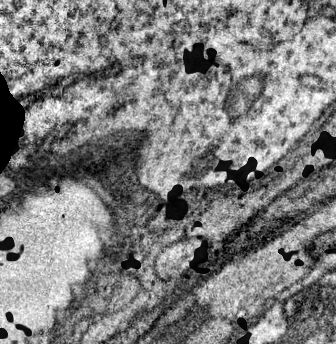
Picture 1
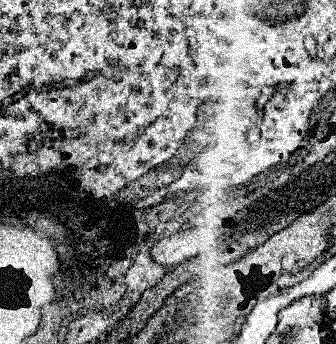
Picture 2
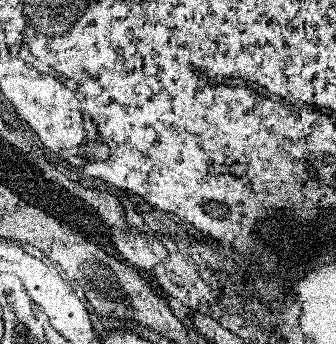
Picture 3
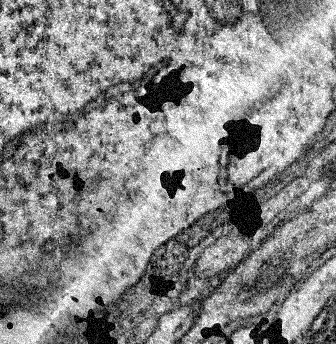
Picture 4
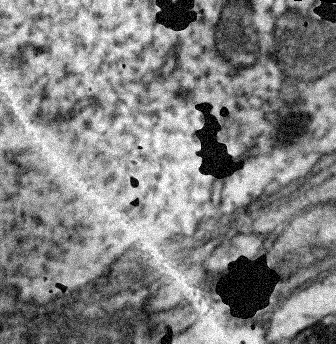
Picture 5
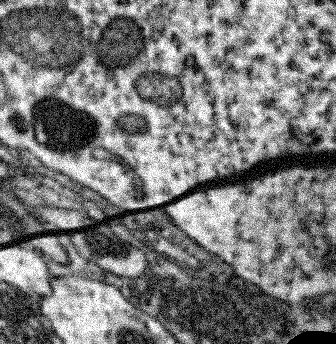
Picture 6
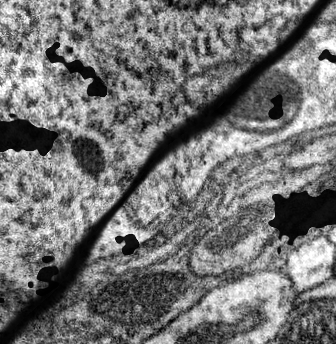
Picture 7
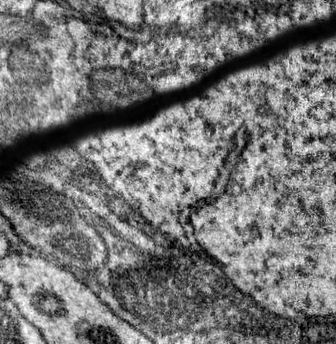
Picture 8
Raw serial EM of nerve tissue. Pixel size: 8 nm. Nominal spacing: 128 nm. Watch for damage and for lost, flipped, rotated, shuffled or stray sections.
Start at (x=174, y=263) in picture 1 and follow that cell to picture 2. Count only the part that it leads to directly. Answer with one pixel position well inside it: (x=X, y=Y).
(x=171, y=251)

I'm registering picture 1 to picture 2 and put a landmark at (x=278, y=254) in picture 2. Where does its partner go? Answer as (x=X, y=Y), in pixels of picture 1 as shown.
(x=299, y=243)

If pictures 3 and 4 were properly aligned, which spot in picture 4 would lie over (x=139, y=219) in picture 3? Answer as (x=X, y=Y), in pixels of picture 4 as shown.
(x=207, y=237)

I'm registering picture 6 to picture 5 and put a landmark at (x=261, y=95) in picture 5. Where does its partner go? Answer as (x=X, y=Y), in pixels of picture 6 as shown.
(x=93, y=88)

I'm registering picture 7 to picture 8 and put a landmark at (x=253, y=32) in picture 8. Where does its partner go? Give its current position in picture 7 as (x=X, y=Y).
(x=103, y=20)

